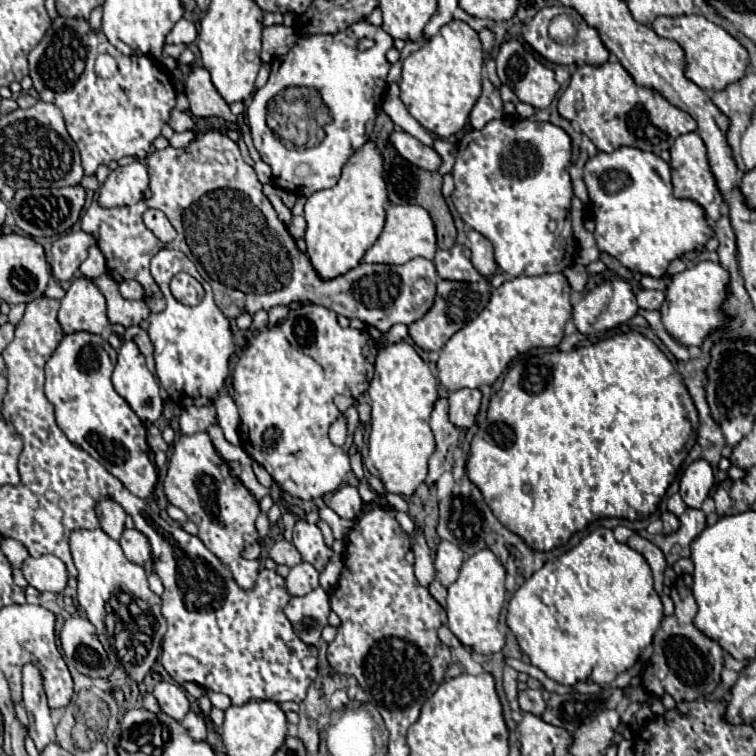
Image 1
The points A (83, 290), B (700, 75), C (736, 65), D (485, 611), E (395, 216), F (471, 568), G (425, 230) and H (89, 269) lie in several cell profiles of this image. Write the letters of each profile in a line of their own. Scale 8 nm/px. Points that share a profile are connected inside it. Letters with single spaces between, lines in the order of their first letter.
A
B C
D F
E G
H

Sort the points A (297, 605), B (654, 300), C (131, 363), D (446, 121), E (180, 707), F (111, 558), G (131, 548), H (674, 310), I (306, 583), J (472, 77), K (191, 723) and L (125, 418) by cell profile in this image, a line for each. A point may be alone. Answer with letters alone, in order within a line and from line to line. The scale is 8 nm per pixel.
A
B
C
D J
E
F
G
H
I
K
L

